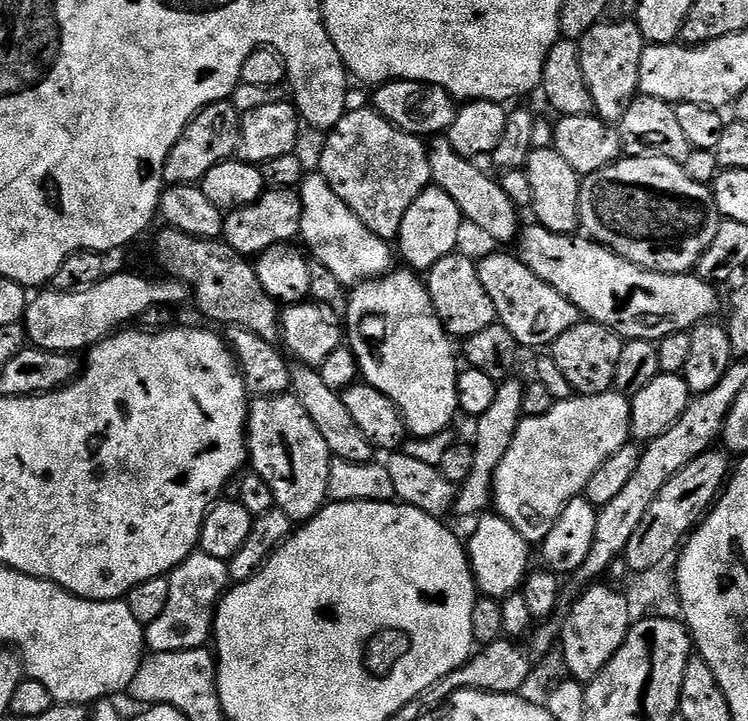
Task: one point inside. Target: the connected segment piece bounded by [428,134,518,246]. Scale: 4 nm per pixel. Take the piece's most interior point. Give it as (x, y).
(480, 200)

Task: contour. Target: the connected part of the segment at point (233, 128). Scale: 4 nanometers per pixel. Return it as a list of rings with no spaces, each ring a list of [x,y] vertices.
[[[231,99],[219,100],[210,106],[203,108],[191,122],[182,130],[178,142],[174,142],[174,150],[166,154],[166,166],[164,167],[164,182],[169,184],[194,184],[199,185],[202,178],[206,178],[209,170],[214,170],[218,162],[226,162],[233,159],[240,150],[240,122],[242,114],[234,107]]]

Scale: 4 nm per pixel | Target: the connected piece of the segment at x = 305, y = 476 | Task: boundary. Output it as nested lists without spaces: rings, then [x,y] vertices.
[[[291,394],[283,396],[258,396],[248,405],[248,459],[251,471],[256,472],[270,486],[274,494],[274,505],[281,508],[294,522],[313,520],[329,503],[328,483],[333,454],[326,446],[326,438],[318,431],[318,426],[310,422],[310,414],[302,407],[302,402]]]

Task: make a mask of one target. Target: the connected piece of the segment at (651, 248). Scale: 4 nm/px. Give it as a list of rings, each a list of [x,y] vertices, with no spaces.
[[[621,158],[580,181],[580,222],[583,231],[588,231],[585,233],[596,243],[603,244],[611,252],[651,272],[691,273],[702,254],[706,254],[706,246],[714,242],[721,219],[713,189],[707,184],[694,182],[694,178],[686,174],[684,165],[670,158]]]

